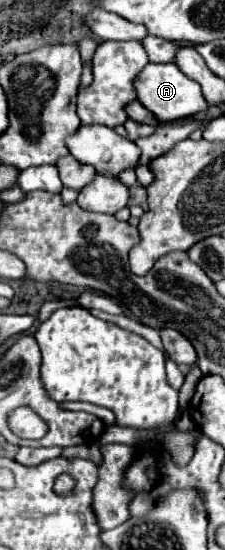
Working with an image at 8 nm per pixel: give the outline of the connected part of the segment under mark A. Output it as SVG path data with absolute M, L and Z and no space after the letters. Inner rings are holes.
M148 63L146 69L142 69L142 73L138 73L138 81L134 81L134 89L138 93L138 101L150 109L154 113L154 117L160 123L166 121L174 121L174 119L182 119L182 117L190 117L202 109L208 107L206 99L202 97L200 85L192 79L188 79L178 67L176 63Z

